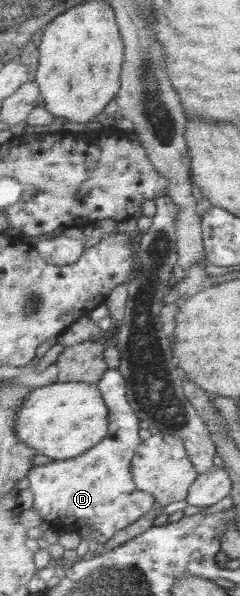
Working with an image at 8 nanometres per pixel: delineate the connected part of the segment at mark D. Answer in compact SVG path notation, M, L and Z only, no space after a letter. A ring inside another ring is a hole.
M109 369L105 378L98 384L102 395L105 396L106 404L110 408L110 432L100 445L89 450L88 453L76 458L69 458L60 462L50 462L43 466L35 466L28 478L31 482L29 487L33 492L34 509L37 510L46 523L53 527L55 532L79 531L84 526L93 526L93 534L89 537L92 544L105 545L117 536L121 530L128 529L134 522L140 521L157 504L157 498L150 493L138 488L134 482L133 461L137 456L138 449L143 443L140 438L141 417L134 410L128 400L128 380L120 369Z

